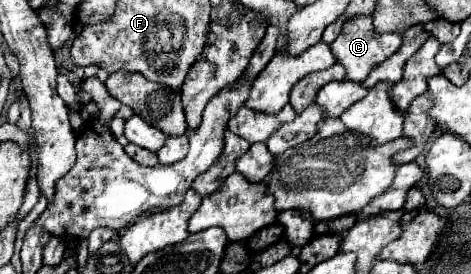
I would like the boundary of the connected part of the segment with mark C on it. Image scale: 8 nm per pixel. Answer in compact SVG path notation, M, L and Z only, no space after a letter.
M358 16L352 20L346 20L338 38L330 44L332 54L336 56L336 62L346 68L346 80L352 82L364 82L368 72L380 64L380 60L386 60L392 56L402 44L402 36L396 32L390 34L376 34L372 28L372 18L370 16Z

